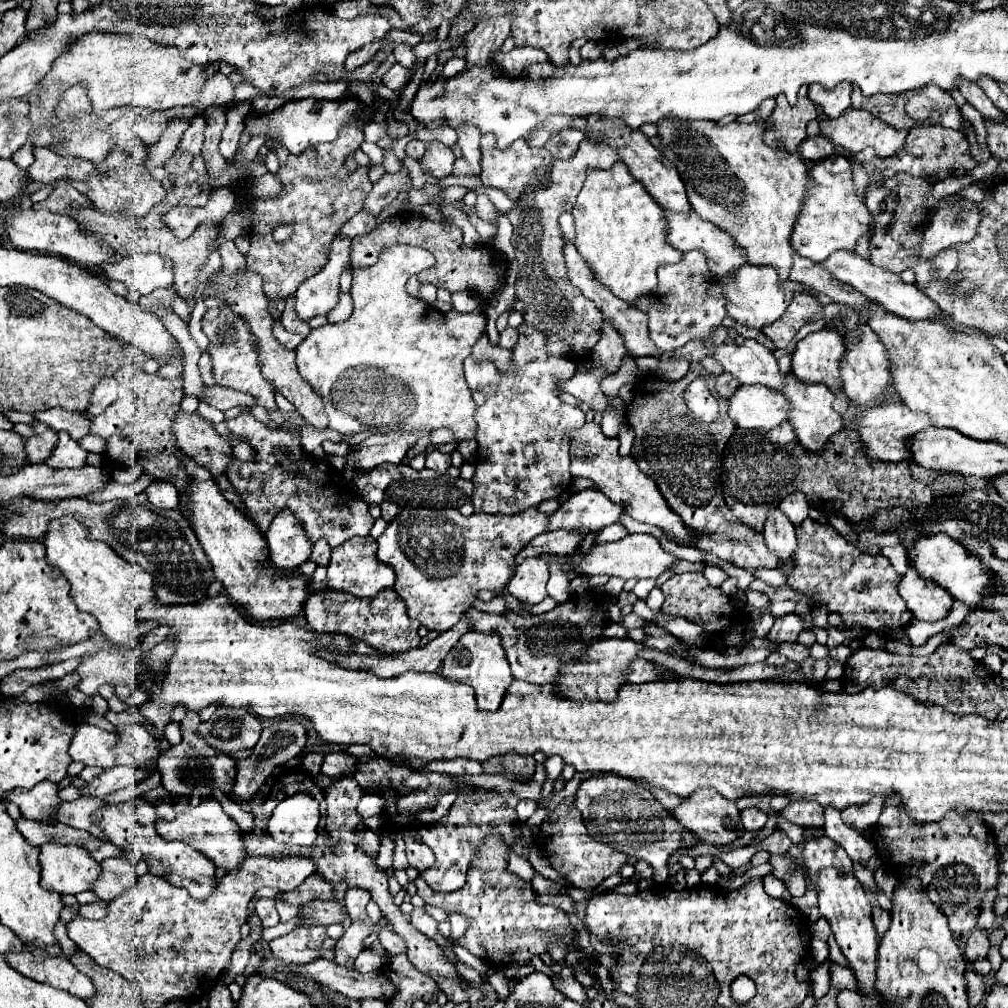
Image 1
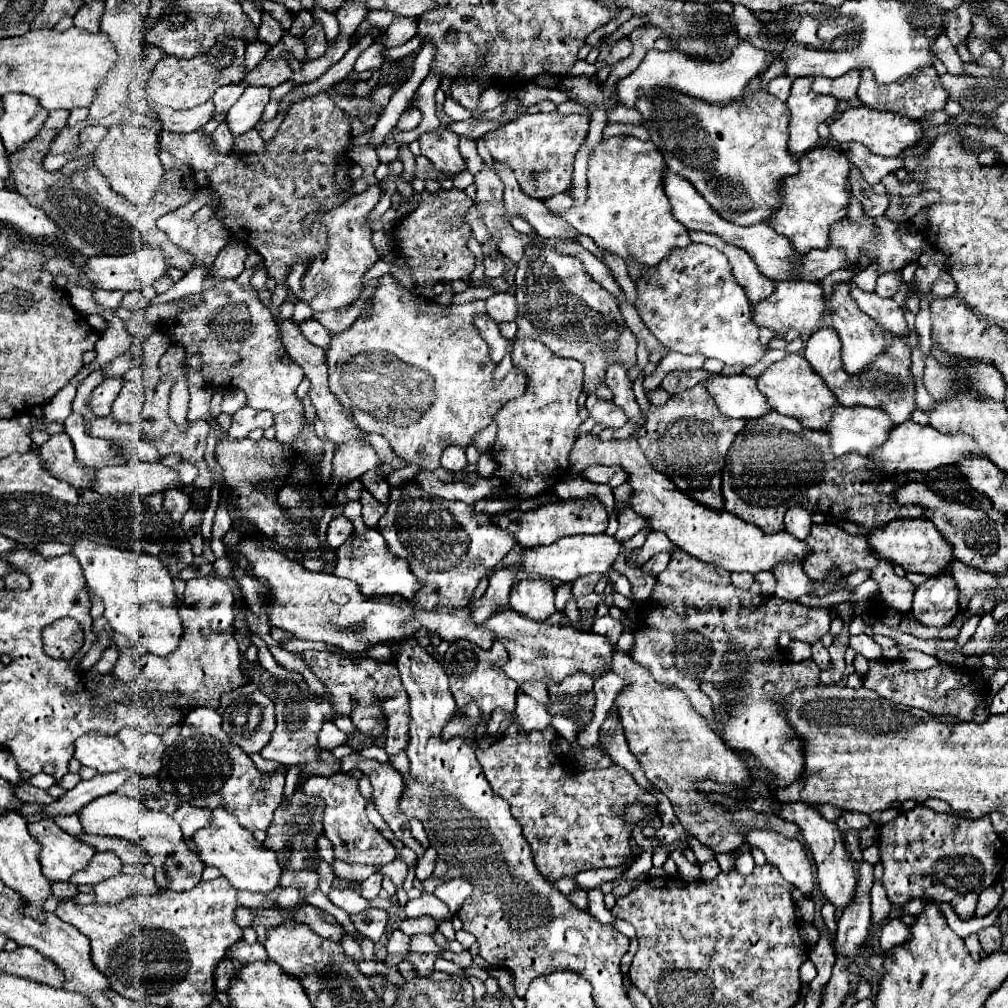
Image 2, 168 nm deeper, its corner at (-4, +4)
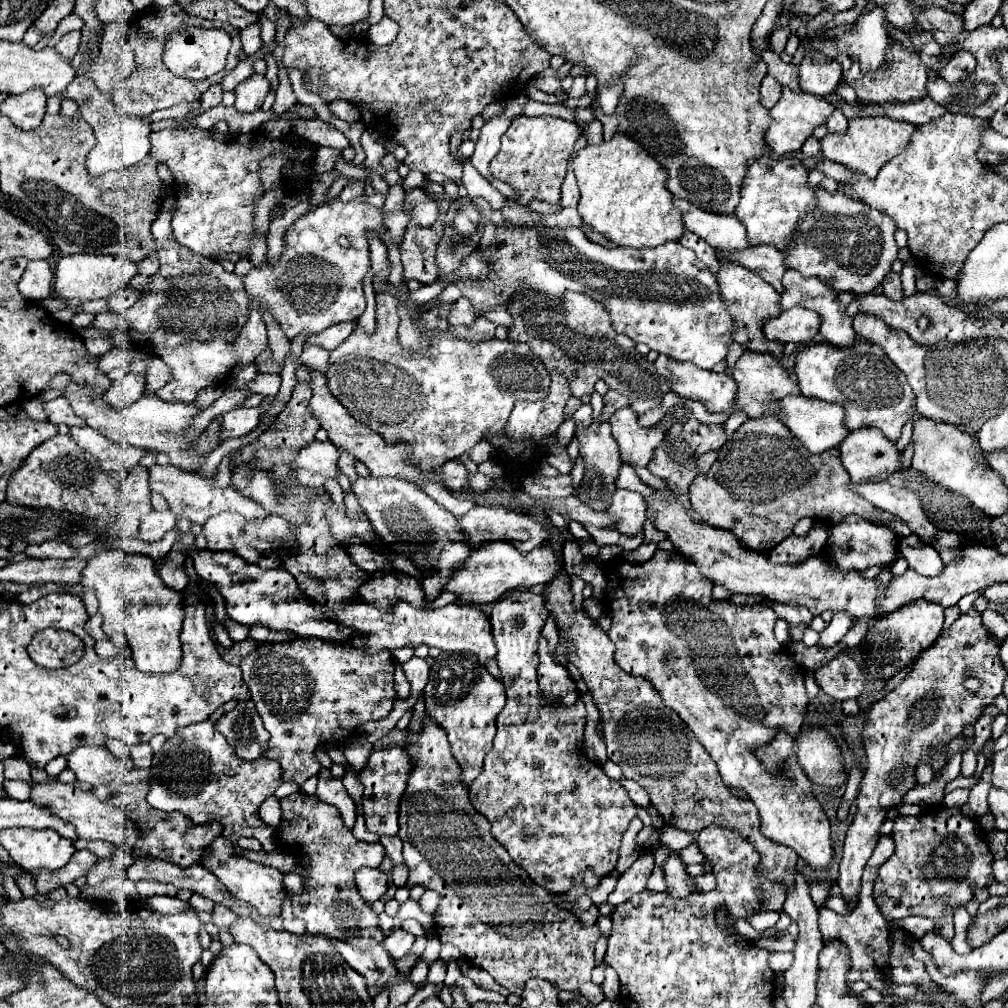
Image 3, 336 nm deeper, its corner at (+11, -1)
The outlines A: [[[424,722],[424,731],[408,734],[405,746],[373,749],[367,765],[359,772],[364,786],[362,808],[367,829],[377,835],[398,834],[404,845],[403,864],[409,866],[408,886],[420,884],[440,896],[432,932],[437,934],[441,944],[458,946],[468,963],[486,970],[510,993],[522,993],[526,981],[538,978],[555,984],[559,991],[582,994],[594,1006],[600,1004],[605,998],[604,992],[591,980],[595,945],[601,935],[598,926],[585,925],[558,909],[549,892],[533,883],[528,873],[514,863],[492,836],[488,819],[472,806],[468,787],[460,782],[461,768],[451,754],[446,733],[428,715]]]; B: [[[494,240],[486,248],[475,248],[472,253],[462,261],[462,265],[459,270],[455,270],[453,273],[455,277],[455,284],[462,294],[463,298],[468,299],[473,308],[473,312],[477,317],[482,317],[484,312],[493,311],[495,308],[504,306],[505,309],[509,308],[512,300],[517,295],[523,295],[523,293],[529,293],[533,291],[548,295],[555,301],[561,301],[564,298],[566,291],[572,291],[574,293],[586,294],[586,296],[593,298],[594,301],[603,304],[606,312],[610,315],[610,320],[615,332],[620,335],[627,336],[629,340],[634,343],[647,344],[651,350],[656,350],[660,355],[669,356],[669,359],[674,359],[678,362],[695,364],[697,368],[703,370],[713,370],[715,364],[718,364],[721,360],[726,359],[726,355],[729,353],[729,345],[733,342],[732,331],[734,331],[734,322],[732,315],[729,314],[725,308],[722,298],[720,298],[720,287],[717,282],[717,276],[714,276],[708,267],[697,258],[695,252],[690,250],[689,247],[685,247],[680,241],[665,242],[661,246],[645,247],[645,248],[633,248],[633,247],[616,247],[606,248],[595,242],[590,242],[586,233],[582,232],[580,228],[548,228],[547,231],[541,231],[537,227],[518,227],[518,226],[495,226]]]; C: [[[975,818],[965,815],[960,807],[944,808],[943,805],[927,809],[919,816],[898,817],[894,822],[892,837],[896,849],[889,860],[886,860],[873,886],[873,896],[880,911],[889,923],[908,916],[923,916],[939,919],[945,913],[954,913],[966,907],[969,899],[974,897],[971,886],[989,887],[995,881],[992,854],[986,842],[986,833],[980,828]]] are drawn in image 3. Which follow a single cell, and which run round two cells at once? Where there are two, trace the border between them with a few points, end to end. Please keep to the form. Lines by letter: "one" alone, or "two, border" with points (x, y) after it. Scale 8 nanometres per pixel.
A: two, border (405, 746), (404, 751), (412, 761), (412, 768), (398, 806), (399, 834)
B: one
C: one

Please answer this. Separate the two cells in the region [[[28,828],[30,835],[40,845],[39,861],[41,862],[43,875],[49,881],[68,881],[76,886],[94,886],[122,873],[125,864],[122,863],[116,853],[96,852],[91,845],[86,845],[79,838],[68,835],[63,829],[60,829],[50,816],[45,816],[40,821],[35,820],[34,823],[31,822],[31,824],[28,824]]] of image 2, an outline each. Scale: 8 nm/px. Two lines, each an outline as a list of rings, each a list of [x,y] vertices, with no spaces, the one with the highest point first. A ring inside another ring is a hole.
[[[50,816],[31,822],[28,828],[40,845],[39,861],[43,875],[49,881],[70,882],[74,875],[86,869],[95,856],[94,847],[68,835]]]
[[[96,852],[86,869],[79,871],[70,880],[70,883],[79,885],[94,886],[111,877],[116,877],[122,873],[124,863],[116,853]]]

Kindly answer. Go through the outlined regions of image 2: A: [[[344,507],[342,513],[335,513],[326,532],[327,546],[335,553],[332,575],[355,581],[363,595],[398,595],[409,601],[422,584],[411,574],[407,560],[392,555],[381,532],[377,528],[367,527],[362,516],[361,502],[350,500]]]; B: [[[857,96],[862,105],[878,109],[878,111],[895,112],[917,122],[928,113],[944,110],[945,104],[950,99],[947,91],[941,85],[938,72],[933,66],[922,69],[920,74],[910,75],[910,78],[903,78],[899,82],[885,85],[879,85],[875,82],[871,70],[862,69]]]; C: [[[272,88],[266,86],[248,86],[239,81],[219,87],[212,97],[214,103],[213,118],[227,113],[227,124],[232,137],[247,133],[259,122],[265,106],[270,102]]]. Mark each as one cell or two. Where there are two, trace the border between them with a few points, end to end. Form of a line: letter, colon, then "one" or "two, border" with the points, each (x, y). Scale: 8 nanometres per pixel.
A: two, border (342, 512), (353, 527), (349, 536), (335, 552)
B: one
C: two, border (248, 86), (228, 109), (228, 112)

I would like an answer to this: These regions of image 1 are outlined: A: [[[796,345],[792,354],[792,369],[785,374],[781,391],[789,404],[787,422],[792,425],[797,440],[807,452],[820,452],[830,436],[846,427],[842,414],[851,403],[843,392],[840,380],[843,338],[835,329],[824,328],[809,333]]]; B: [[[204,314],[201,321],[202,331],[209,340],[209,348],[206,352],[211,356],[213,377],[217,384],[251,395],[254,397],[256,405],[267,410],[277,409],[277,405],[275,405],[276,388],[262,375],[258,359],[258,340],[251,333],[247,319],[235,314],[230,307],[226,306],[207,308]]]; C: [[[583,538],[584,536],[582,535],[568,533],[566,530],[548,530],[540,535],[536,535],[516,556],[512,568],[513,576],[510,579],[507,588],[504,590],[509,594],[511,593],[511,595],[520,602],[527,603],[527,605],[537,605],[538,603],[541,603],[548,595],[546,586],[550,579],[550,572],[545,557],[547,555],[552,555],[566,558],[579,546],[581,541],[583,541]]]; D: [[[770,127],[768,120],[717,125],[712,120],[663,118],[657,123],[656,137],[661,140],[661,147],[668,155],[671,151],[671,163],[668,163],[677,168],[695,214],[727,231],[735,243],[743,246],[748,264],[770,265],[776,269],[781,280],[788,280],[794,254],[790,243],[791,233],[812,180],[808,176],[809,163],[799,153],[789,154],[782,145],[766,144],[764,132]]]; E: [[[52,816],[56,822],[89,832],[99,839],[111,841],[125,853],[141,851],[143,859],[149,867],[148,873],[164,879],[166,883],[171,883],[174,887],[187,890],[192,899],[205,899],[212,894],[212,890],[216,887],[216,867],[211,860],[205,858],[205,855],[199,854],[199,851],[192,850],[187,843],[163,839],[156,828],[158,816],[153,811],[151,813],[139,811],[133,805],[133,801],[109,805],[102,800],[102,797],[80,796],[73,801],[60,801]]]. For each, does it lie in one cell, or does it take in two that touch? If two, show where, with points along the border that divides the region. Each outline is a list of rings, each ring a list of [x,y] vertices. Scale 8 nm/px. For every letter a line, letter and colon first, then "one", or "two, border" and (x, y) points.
A: two, border (790, 372), (805, 382), (821, 382), (825, 385), (834, 396), (833, 407), (841, 414)
B: one
C: two, border (544, 557), (527, 557), (513, 572)
D: one
E: two, border (106, 804), (101, 806), (91, 816), (91, 821), (106, 838)

